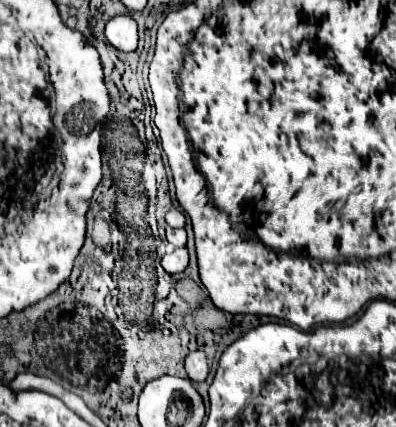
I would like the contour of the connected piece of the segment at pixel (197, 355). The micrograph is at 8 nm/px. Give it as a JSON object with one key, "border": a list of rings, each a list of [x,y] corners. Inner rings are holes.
{"border":[[[194,350],[186,356],[186,372],[192,382],[202,382],[208,376],[208,362],[202,350]]]}

